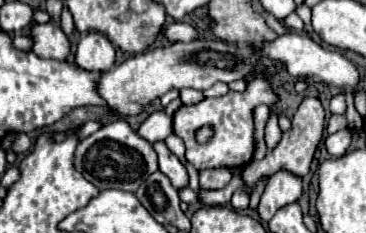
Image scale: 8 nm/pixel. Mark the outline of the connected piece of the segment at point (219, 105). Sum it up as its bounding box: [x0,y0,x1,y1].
[174,77,278,171]

